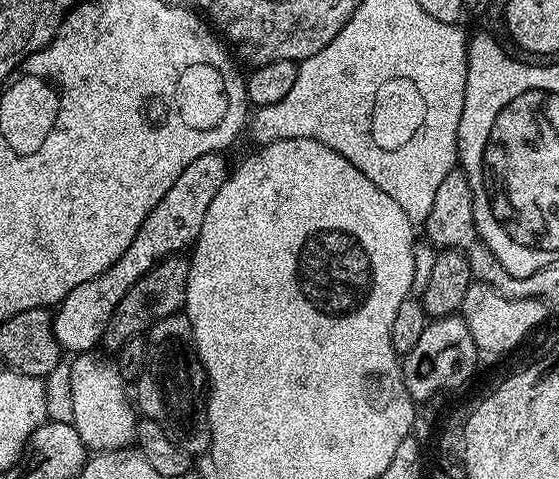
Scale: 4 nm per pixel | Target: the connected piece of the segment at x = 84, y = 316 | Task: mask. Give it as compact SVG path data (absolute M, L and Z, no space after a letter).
M209 153L200 155L200 159L192 159L188 167L168 187L168 195L152 207L148 219L140 223L140 231L136 231L136 239L128 246L128 251L108 267L100 275L88 279L88 283L80 283L68 296L59 301L53 310L54 334L58 345L67 354L77 355L89 353L101 342L106 333L108 323L124 295L128 295L128 287L140 279L156 263L166 257L173 257L189 250L200 235L200 227L204 227L204 215L208 215L208 206L212 199L216 199L216 191L224 187L228 176L225 156L222 153Z

